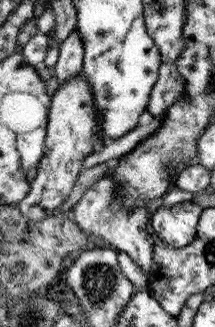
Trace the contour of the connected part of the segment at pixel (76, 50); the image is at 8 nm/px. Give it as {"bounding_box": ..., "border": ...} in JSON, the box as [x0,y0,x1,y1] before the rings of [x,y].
{"bounding_box":[55,31,85,84],"border":[[[73,31],[60,44],[59,56],[55,62],[55,77],[59,84],[81,74],[85,58],[85,43],[79,31]]]}

